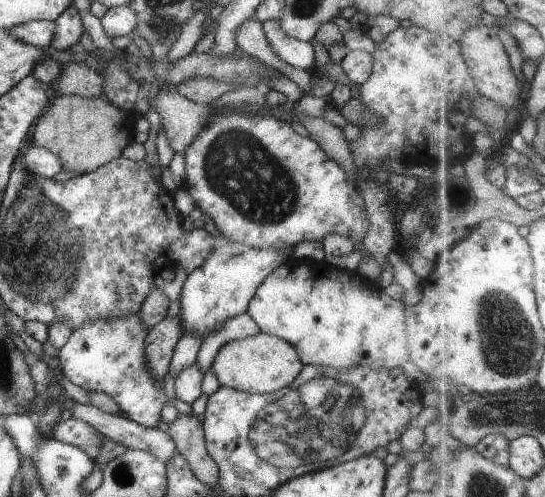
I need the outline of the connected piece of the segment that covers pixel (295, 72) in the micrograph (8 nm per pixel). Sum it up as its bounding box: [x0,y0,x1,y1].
[234,16,312,95]

